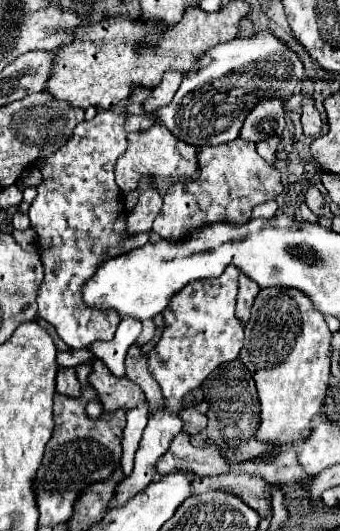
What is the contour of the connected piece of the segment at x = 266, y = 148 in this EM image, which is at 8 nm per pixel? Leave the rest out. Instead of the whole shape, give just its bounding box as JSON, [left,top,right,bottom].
[257,137,281,165]

